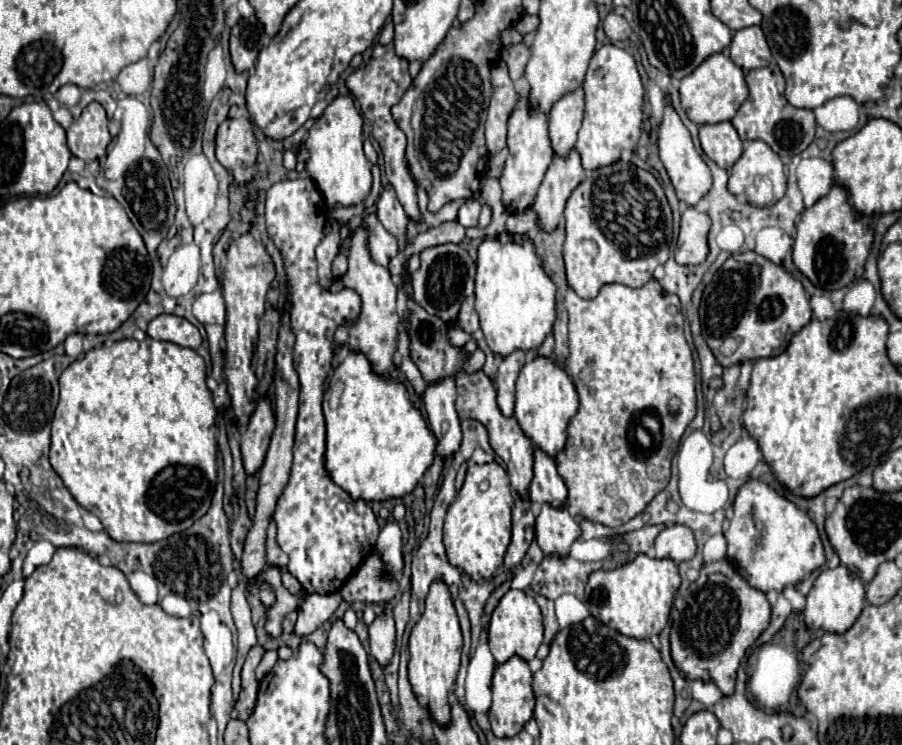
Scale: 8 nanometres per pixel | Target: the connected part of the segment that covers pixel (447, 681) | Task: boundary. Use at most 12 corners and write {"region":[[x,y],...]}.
{"region":[[442,582],[410,634],[412,690],[440,726],[462,652],[458,616]]}

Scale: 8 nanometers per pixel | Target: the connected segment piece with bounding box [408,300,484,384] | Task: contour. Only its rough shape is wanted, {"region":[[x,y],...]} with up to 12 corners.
{"region":[[410,308],[410,354],[422,378],[478,372],[484,352],[466,354],[448,326],[424,308]]}

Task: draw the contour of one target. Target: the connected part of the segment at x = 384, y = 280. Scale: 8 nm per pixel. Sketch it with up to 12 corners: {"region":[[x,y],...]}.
{"region":[[352,234],[344,288],[360,294],[354,326],[336,330],[378,376],[394,370],[398,324],[390,272]]}

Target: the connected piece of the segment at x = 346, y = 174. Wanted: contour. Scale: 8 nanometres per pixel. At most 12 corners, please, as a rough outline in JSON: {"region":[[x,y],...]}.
{"region":[[334,98],[308,130],[306,170],[328,208],[372,188],[363,120]]}

